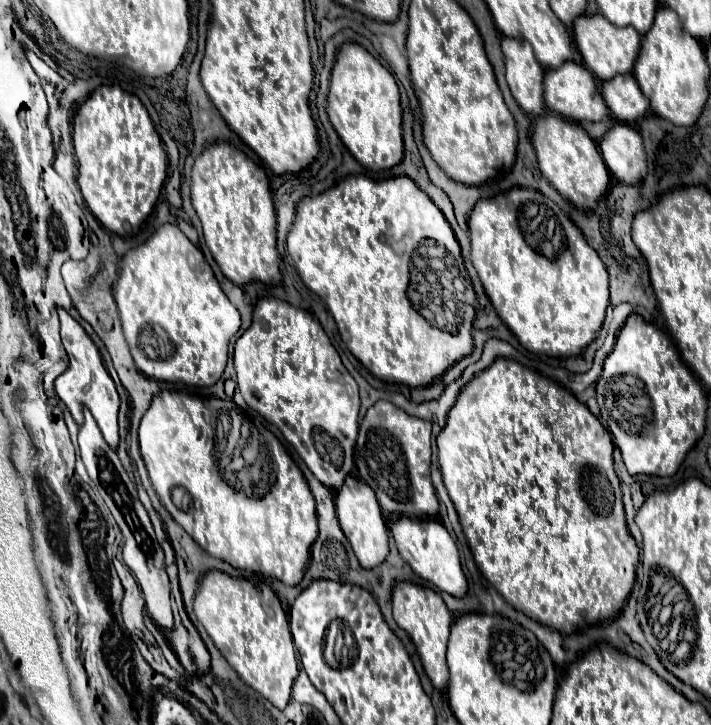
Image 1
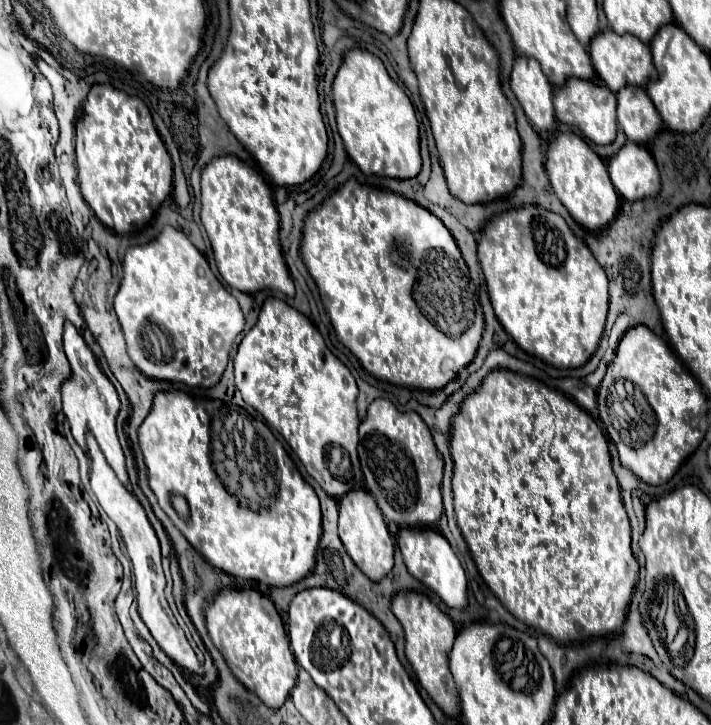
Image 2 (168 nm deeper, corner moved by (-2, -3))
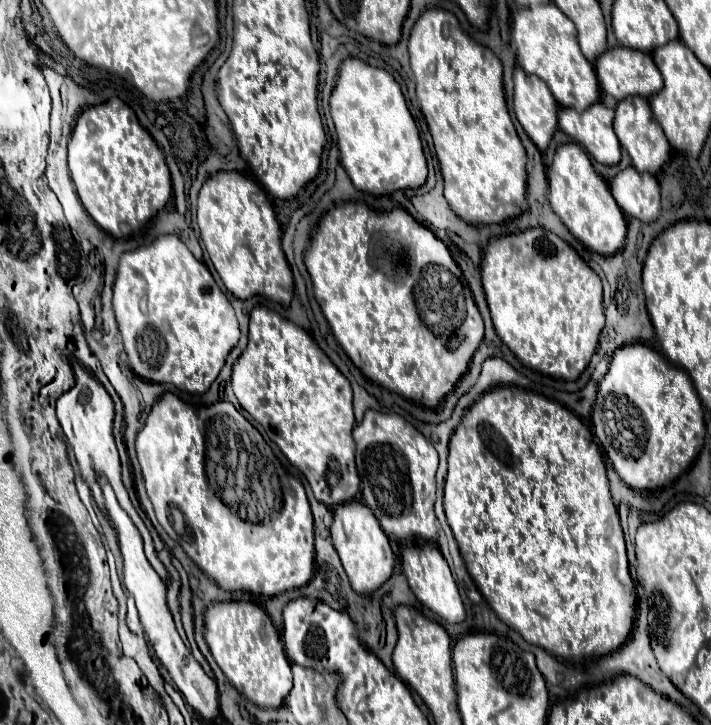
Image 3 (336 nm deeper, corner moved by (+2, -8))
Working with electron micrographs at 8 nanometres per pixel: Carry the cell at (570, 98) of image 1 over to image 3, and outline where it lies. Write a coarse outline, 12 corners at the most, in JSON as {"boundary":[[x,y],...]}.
{"boundary":[[602,102],[584,112],[558,110],[558,128],[594,160],[620,162],[614,110]]}

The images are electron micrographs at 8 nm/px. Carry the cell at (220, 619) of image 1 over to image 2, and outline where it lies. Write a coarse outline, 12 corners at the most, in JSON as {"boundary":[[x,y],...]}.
{"boundary":[[224,589],[206,627],[236,679],[282,707],[298,665],[272,601]]}

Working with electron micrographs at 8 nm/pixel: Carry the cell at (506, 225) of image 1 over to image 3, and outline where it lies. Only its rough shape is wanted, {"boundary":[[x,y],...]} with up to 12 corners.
{"boundary":[[544,228],[492,236],[500,340],[578,380],[604,328],[598,274]]}

